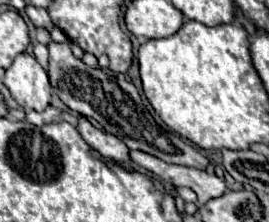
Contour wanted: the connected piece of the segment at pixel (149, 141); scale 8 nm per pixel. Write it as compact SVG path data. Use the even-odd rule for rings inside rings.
M50 43L48 45L50 51L50 83L56 89L58 97L72 109L78 111L84 117L96 119L104 131L116 135L118 139L122 139L128 149L138 149L144 153L150 153L166 163L176 163L176 165L186 165L186 167L198 167L198 169L206 169L208 159L204 155L200 155L194 147L190 147L188 143L184 143L176 133L172 131L164 131L154 117L148 113L148 109L142 105L140 93L136 87L130 89L130 95L118 85L114 75L108 75L102 69L90 69L86 67L80 59L76 59L70 51L70 47L66 43Z

